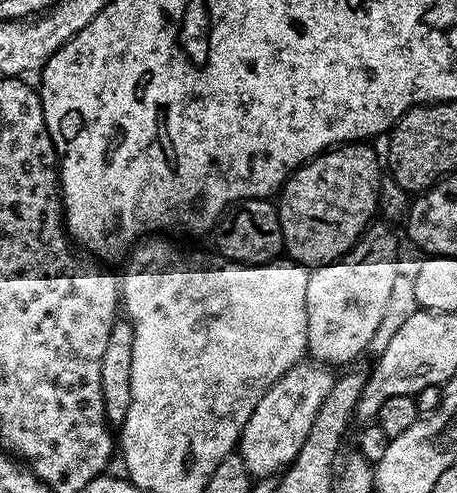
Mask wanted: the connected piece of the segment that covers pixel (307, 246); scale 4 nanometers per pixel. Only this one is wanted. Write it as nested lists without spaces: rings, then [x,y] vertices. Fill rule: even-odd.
[[[348,143],[332,147],[327,152],[312,157],[287,178],[277,197],[277,208],[283,232],[283,248],[290,260],[308,267],[340,260],[344,253],[355,246],[368,225],[372,224],[374,217],[371,216],[376,216],[379,204],[381,161],[380,158],[379,161],[375,158],[375,153],[369,146],[367,143]]]

